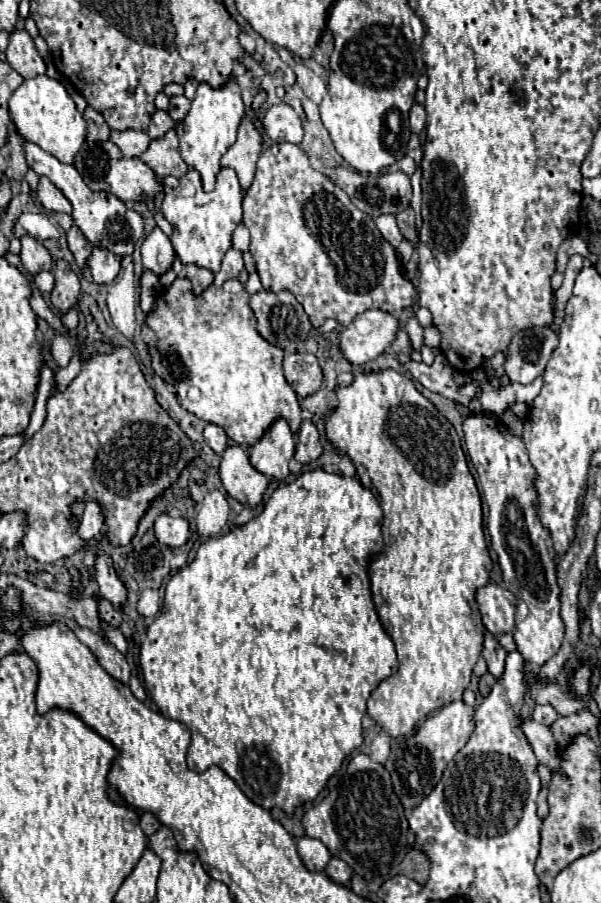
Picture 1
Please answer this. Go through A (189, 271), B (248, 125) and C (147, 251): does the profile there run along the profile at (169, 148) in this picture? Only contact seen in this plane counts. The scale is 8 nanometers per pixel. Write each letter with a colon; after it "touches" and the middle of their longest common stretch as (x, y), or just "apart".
A: apart
B: apart
C: apart

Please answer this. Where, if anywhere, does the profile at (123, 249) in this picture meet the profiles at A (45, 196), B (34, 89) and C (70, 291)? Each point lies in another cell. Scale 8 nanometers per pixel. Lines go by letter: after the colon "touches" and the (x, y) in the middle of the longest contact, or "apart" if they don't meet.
A: touches (60, 191)
B: touches (47, 151)
C: apart

